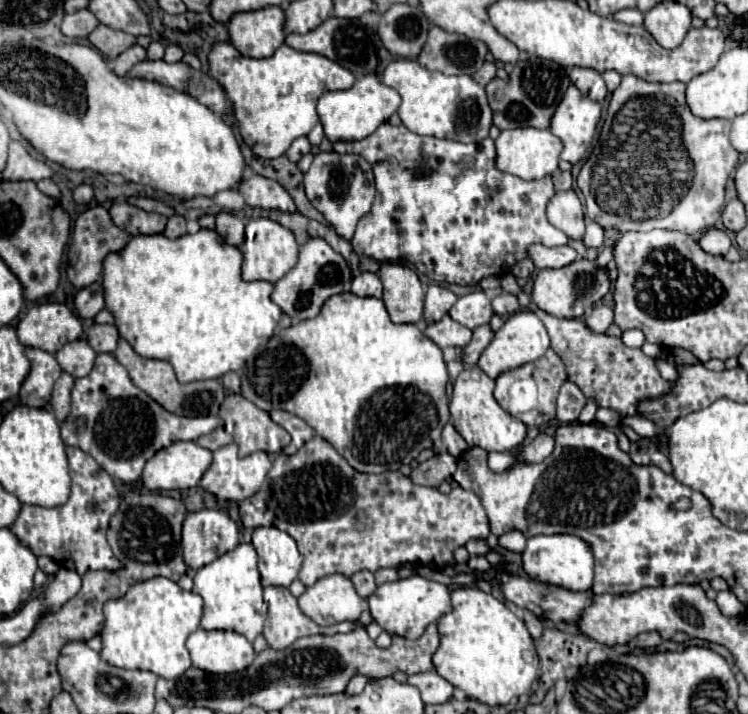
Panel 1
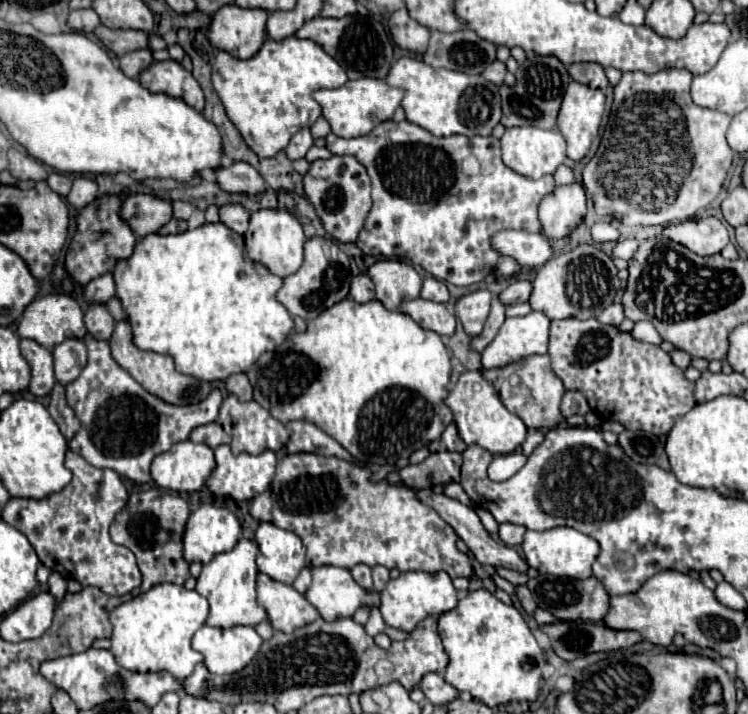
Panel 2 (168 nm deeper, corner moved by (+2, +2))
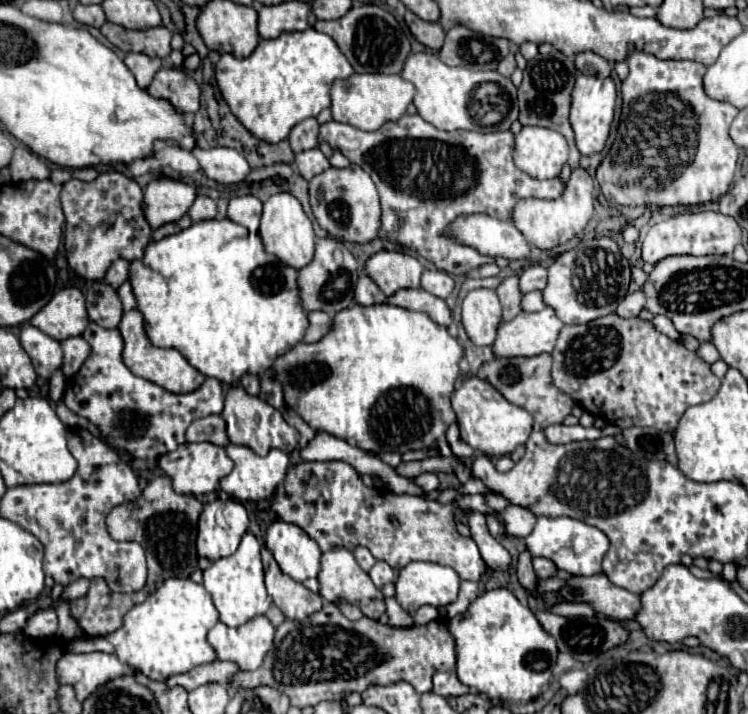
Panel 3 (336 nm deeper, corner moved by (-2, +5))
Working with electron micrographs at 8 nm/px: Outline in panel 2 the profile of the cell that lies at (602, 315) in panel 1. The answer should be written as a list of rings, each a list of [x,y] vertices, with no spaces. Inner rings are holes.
[[[611,304],[607,310],[603,310],[603,314],[597,316],[599,322],[603,324],[611,324],[611,326],[619,326],[623,320],[623,306],[621,304]]]

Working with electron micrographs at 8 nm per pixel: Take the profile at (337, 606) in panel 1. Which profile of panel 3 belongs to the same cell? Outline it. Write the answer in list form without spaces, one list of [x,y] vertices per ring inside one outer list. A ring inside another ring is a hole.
[[[333,547],[331,551],[325,551],[321,557],[321,571],[319,571],[319,583],[321,583],[321,597],[325,601],[345,599],[351,605],[357,605],[365,617],[379,619],[385,613],[385,597],[381,591],[371,583],[371,577],[357,565],[353,553],[345,547]]]

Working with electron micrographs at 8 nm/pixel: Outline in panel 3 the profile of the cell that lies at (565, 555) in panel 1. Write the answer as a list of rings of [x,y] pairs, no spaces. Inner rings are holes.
[[[539,517],[535,529],[525,537],[525,543],[531,555],[551,559],[559,569],[583,577],[601,573],[601,559],[609,549],[609,539],[603,531],[571,517]]]

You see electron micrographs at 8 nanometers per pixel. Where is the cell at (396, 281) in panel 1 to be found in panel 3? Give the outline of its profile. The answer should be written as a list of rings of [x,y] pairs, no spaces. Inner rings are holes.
[[[379,251],[367,259],[365,271],[385,295],[393,295],[405,287],[419,287],[423,265],[413,255]]]

